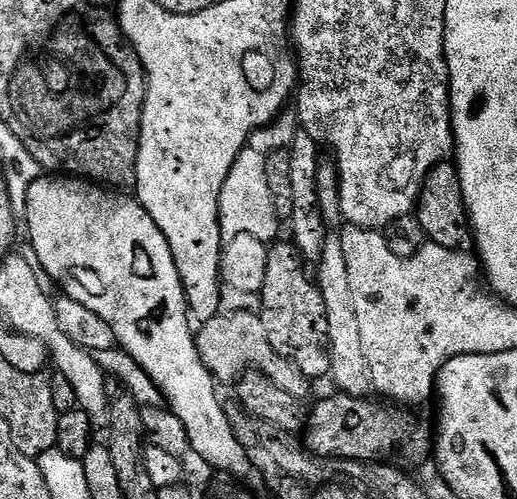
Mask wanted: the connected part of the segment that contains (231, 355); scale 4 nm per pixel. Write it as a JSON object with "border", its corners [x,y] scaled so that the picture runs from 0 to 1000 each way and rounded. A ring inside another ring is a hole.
{"border":[[[491,623],[426,629],[404,643],[387,647],[383,657],[385,667],[379,663],[373,679],[377,701],[385,709],[385,727],[426,772],[427,768],[445,772],[456,756],[476,747],[491,731],[485,729],[491,721],[503,729],[499,735],[516,749],[526,749],[524,745],[544,735],[532,707],[518,701],[516,685],[505,671],[505,651]]]}

